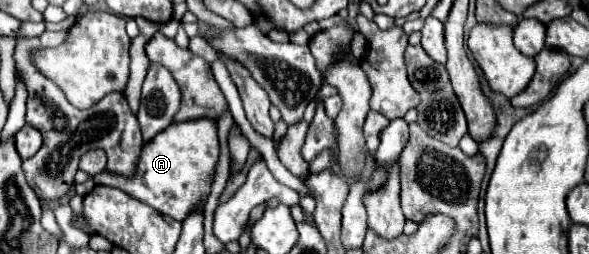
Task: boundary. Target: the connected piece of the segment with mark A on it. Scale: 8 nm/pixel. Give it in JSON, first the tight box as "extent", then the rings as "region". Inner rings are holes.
{"extent":[93,118,219,220],"region":[[[199,118],[199,120],[191,120],[191,122],[173,122],[169,128],[159,132],[149,144],[143,146],[141,156],[139,156],[139,164],[137,164],[139,172],[135,174],[133,180],[127,180],[123,176],[109,174],[109,172],[101,172],[101,174],[93,176],[93,180],[95,180],[95,184],[123,188],[133,198],[137,198],[145,204],[151,204],[157,212],[171,216],[175,220],[185,220],[185,216],[189,216],[191,212],[203,210],[207,196],[211,192],[211,184],[215,180],[217,160],[219,160],[219,138],[217,138],[217,122],[215,120]]]}

